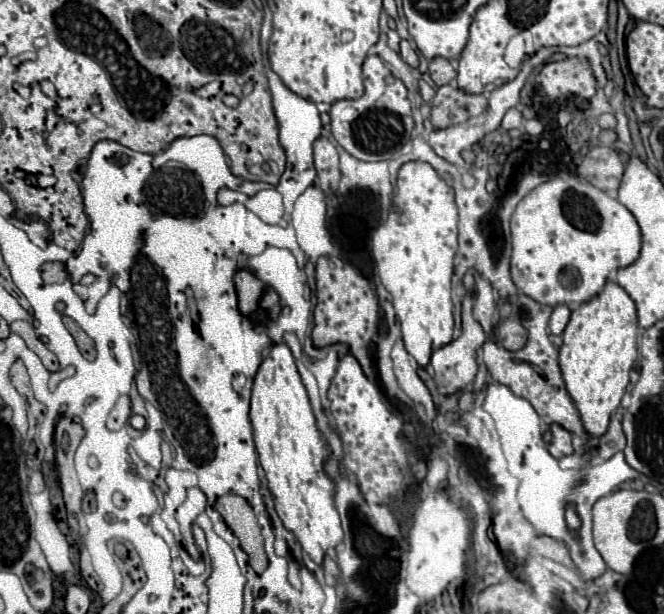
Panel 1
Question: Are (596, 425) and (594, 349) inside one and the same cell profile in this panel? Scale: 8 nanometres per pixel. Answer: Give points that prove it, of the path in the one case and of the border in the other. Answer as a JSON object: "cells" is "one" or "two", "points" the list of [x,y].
{"cells":"one","points":[[583,403],[597,364]]}

